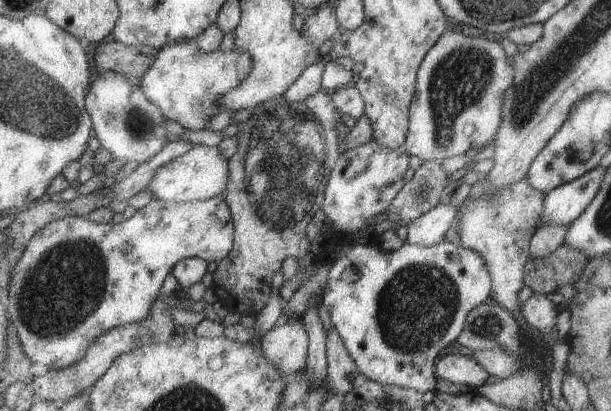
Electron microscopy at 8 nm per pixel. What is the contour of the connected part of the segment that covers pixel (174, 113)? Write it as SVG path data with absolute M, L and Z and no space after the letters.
M176 41L159 50L148 70L140 77L137 87L163 115L186 130L203 130L209 118L220 109L215 100L228 89L237 87L248 75L251 58L237 46L228 52L220 49L211 53L197 51L194 41Z

